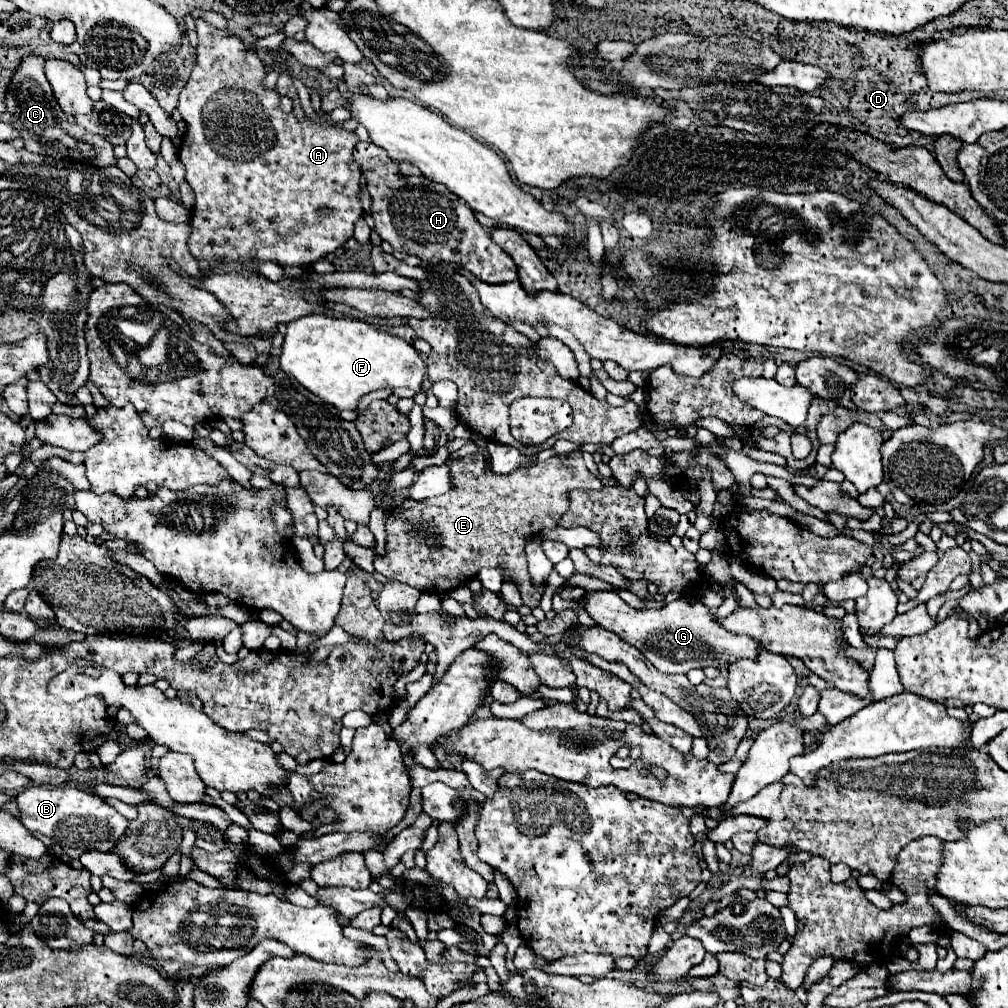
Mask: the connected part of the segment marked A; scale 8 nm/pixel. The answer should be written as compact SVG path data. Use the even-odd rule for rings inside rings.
M202 18L196 20L196 30L198 30L198 60L196 66L192 70L192 76L188 80L188 84L184 86L184 90L180 92L180 102L178 102L178 110L186 122L186 134L182 136L182 144L180 144L180 152L178 158L186 168L186 182L192 186L194 196L196 196L196 204L192 208L192 234L188 240L188 250L192 252L194 258L198 260L226 260L226 262L238 262L238 264L248 264L252 262L252 258L258 260L272 260L276 264L294 264L294 266L308 266L314 264L316 260L324 258L326 254L334 252L340 244L344 244L348 238L352 238L352 230L354 230L354 222L358 218L362 218L362 206L358 200L358 190L360 190L360 166L354 162L352 158L352 150L358 144L358 136L356 132L348 132L344 128L340 128L334 122L326 122L324 120L324 112L318 110L316 118L312 120L310 116L306 116L304 120L298 120L294 112L282 112L280 108L280 94L276 92L276 88L266 88L264 86L264 78L266 78L266 70L264 64L260 62L260 58L248 50L248 46L236 38L230 32L222 32L210 24L206 24Z

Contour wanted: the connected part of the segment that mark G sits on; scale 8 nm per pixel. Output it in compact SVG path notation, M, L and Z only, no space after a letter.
M592 592L586 594L586 612L598 622L598 626L612 630L622 640L636 646L660 672L686 674L692 668L728 668L728 662L736 662L740 658L756 660L760 650L764 650L758 640L724 630L710 610L694 598L678 598L660 610L636 610L630 608L616 592Z

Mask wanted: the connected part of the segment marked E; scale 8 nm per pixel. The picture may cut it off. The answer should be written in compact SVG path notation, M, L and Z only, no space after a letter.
M570 452L566 456L572 462L572 470L562 464L558 456L552 456L548 460L538 460L532 466L516 468L510 474L496 474L488 472L484 466L484 457L481 453L472 453L456 458L450 462L450 474L452 474L452 490L444 496L426 498L420 502L404 500L400 506L392 508L386 520L386 556L376 558L374 566L380 574L384 574L390 580L404 582L416 590L422 592L448 592L454 590L466 582L472 580L472 576L482 566L498 566L502 562L508 562L508 576L514 578L514 582L520 586L522 600L526 606L536 608L540 604L540 598L545 591L545 586L540 590L534 588L528 572L528 563L524 552L526 542L536 536L544 528L556 528L562 514L568 510L568 492L576 488L586 490L600 490L604 484L584 466L582 452Z

